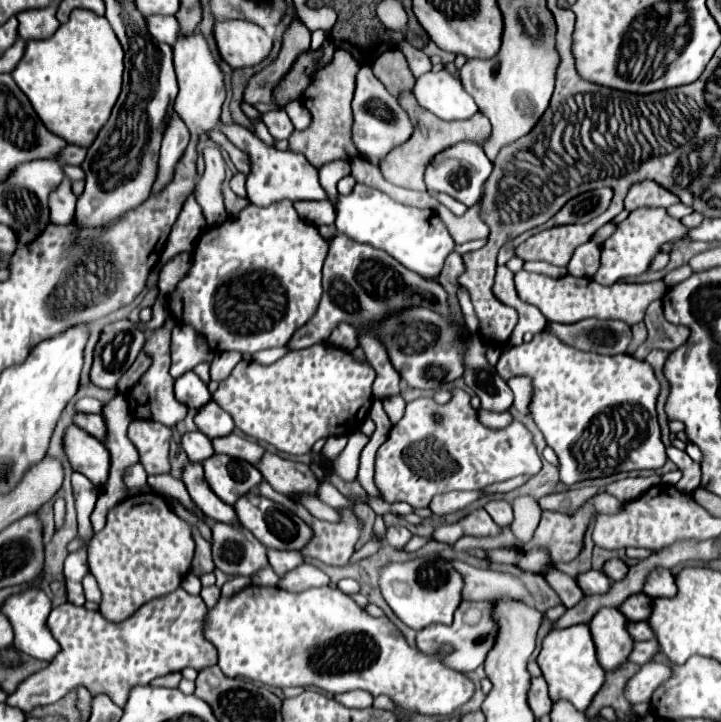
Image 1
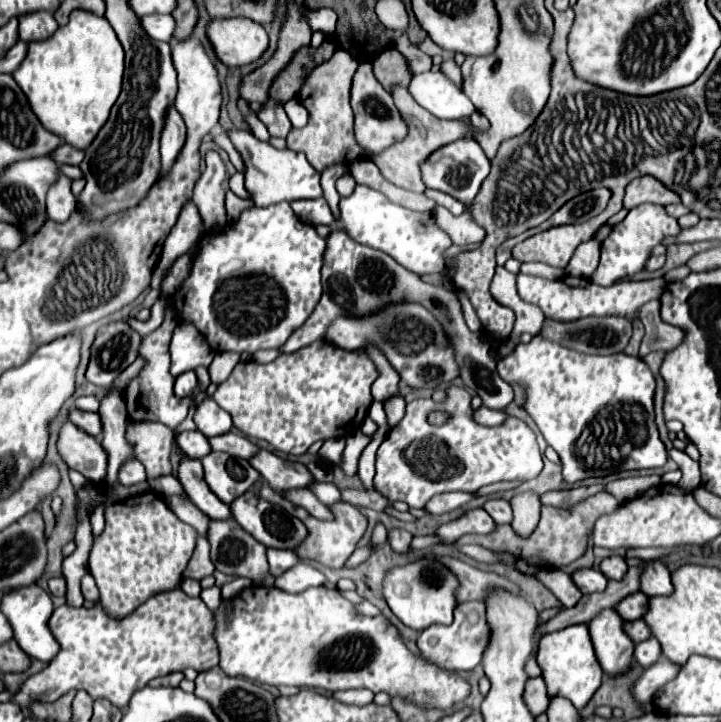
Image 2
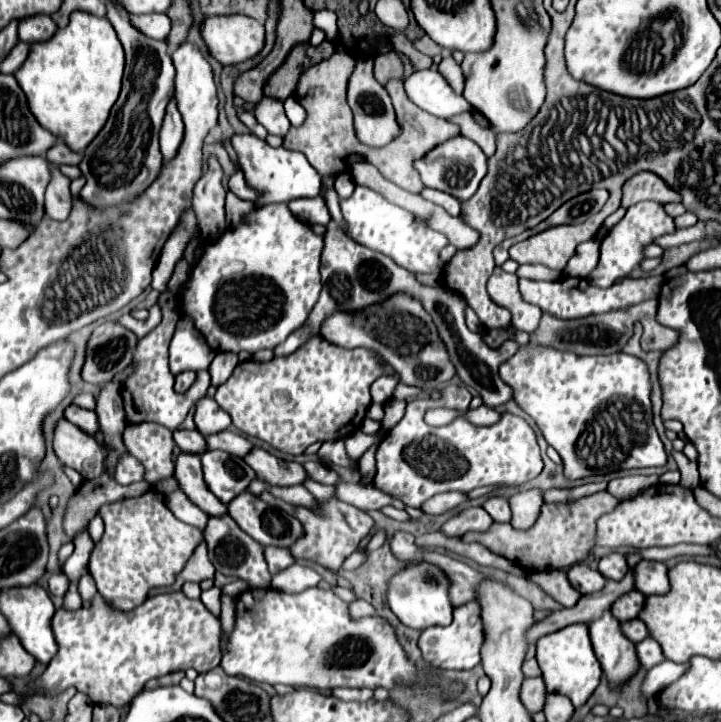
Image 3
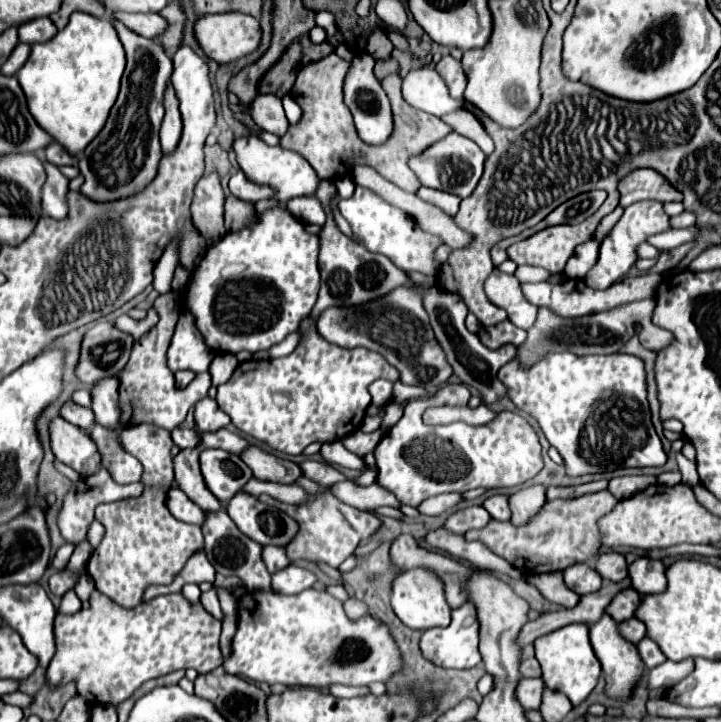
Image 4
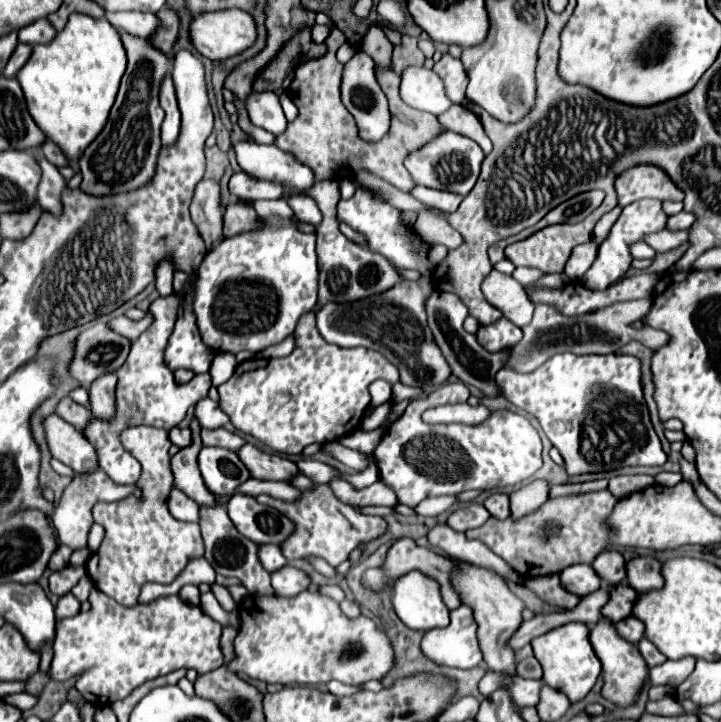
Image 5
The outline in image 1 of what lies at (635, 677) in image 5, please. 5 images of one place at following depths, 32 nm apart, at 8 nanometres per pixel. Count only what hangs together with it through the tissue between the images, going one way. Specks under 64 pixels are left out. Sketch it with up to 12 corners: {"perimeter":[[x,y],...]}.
{"perimeter":[[618,608],[590,620],[604,670],[626,662],[634,644]]}

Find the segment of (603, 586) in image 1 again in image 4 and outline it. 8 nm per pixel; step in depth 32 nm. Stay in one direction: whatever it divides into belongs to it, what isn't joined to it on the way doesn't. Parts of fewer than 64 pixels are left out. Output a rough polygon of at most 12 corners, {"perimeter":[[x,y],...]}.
{"perimeter":[[588,564],[564,570],[564,580],[580,596],[598,592],[600,574]]}

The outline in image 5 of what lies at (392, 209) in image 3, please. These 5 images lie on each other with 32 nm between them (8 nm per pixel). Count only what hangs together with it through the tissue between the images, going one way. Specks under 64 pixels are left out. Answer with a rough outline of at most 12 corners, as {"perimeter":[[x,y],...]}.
{"perimeter":[[356,188],[338,218],[400,270],[432,276],[432,244],[400,210]]}

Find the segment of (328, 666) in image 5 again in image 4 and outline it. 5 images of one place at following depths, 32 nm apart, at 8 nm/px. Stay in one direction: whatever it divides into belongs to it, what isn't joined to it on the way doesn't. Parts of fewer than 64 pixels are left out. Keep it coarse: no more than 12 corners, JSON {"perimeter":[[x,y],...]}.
{"perimeter":[[326,590],[238,598],[222,668],[254,682],[388,684],[388,626]]}

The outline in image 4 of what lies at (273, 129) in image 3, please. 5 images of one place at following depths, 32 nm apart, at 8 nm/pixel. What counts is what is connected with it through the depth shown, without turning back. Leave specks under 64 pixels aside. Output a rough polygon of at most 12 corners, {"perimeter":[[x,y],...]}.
{"perimeter":[[260,94],[250,104],[258,126],[284,136],[290,126],[282,100]]}

